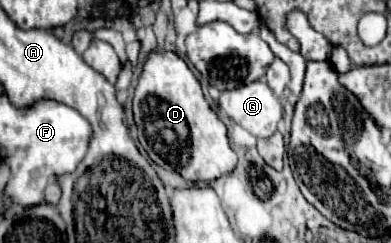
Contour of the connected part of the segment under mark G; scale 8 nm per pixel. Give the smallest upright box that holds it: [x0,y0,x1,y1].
[220,82,284,138]

